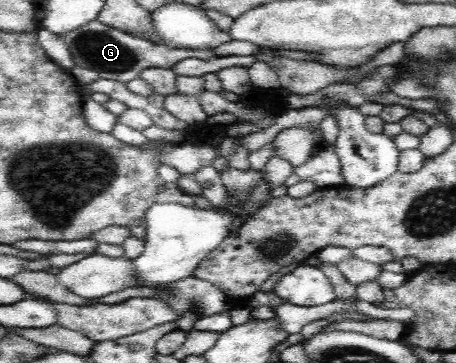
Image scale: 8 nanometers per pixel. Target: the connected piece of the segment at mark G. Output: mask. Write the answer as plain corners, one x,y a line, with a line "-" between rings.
92,20
82,25
74,31
68,31
62,35
75,65
94,69
102,79
113,79
124,83
132,81
139,77
140,72
145,67
164,67
171,69
178,61
194,57
202,60
209,60
215,54
213,50
208,49
184,49
179,47
170,47
159,40
148,40
138,38
115,27
110,27
100,21

